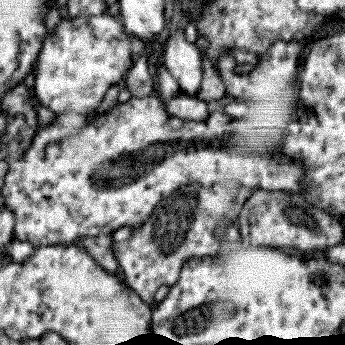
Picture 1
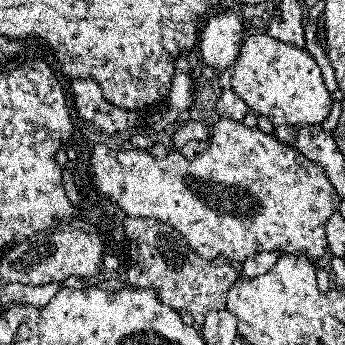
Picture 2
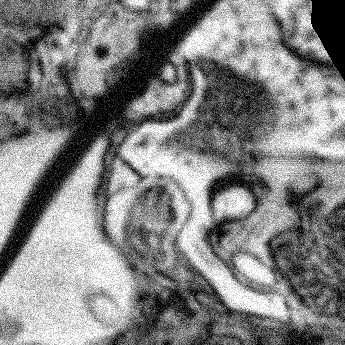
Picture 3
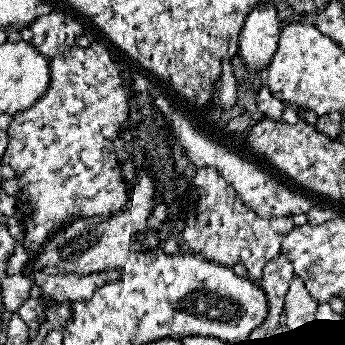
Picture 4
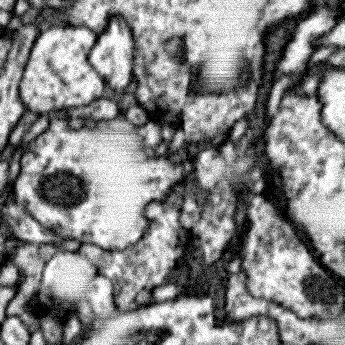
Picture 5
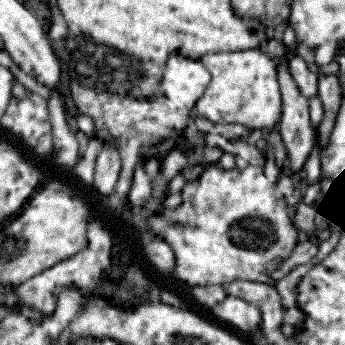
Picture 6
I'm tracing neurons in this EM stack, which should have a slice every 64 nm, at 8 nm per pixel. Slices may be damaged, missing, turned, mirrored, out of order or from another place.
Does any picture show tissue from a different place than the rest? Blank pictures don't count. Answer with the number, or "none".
3

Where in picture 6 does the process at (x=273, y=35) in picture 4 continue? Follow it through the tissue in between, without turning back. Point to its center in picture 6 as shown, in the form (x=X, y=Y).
(x=185, y=81)

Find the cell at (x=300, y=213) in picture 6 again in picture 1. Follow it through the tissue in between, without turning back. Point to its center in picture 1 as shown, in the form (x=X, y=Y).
(x=0, y=232)

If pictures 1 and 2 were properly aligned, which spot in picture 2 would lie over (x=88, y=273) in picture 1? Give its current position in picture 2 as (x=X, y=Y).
(x=258, y=296)

